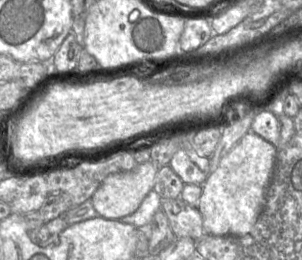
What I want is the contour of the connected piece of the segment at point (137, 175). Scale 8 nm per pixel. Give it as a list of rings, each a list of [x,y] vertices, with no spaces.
[[[150,160],[130,171],[108,175],[91,197],[99,216],[120,220],[134,213],[153,189],[157,172]]]

